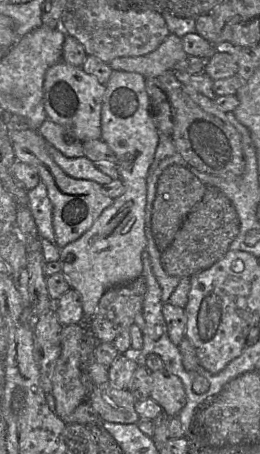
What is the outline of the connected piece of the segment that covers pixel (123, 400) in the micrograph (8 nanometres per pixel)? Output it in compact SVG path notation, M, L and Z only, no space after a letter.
M110 382L95 386L86 402L106 422L136 424L140 419L135 410L133 394L128 389L117 389Z

